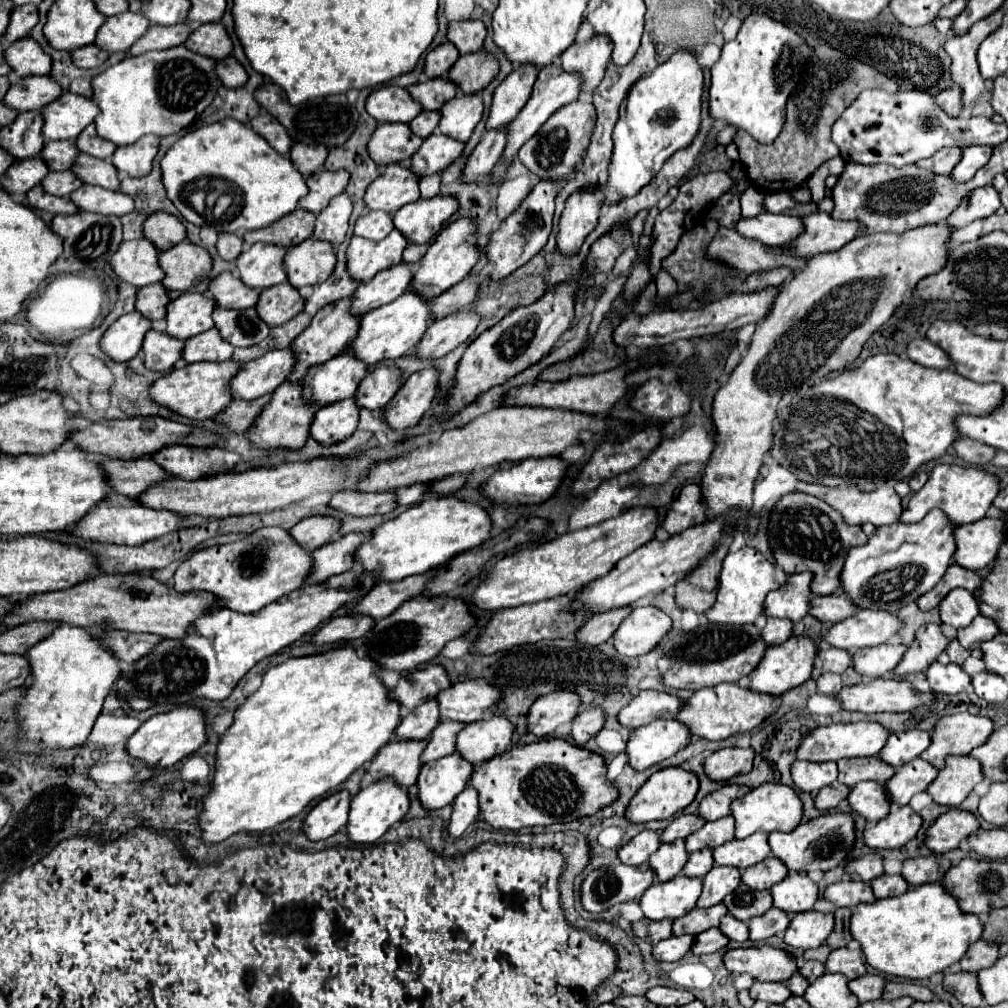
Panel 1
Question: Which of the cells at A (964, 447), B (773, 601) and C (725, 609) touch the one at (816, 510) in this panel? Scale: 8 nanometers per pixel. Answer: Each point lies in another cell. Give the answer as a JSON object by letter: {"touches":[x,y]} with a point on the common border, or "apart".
{"A":"apart","B":{"touches":[810,579]},"C":{"touches":[780,568]}}

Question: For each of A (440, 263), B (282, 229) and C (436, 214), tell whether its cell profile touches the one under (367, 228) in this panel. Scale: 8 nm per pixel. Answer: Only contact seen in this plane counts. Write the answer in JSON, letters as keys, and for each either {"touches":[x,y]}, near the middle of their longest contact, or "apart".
{"A":"apart","B":"apart","C":{"touches":[392,222]}}

